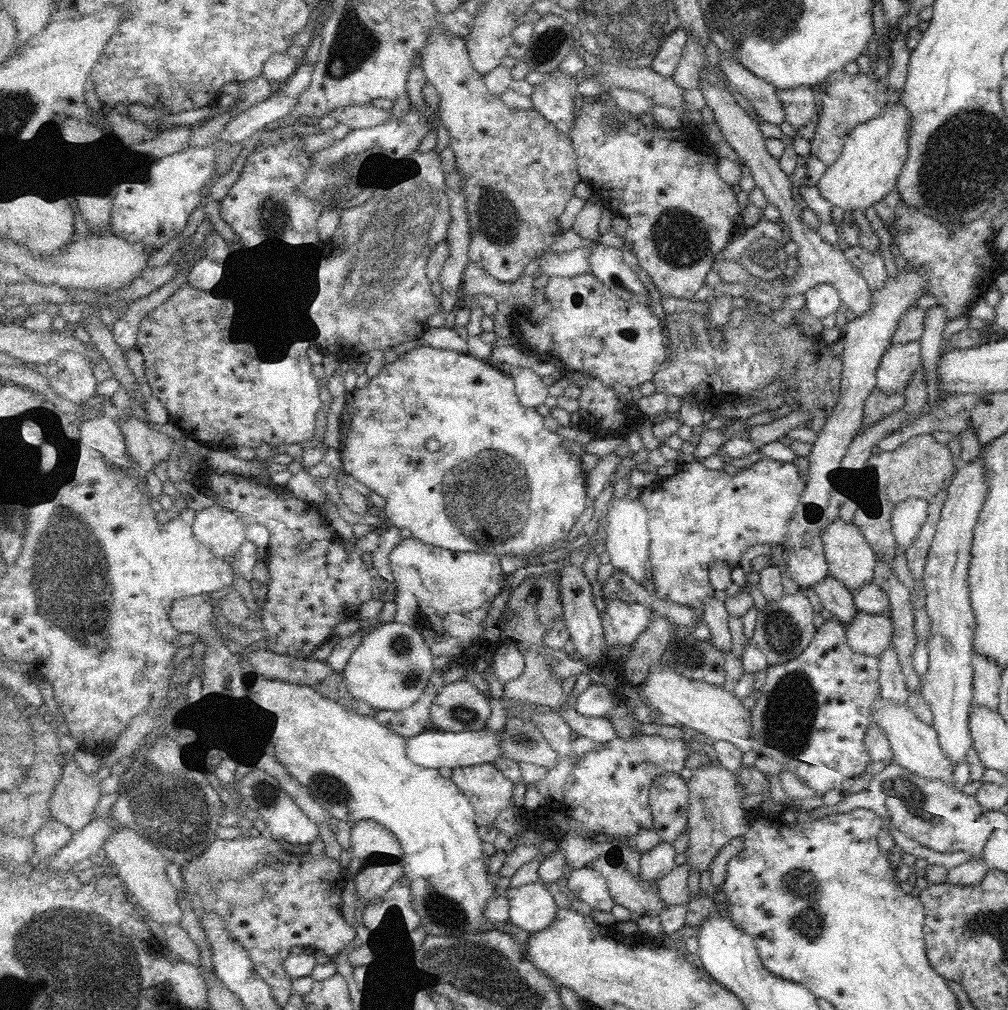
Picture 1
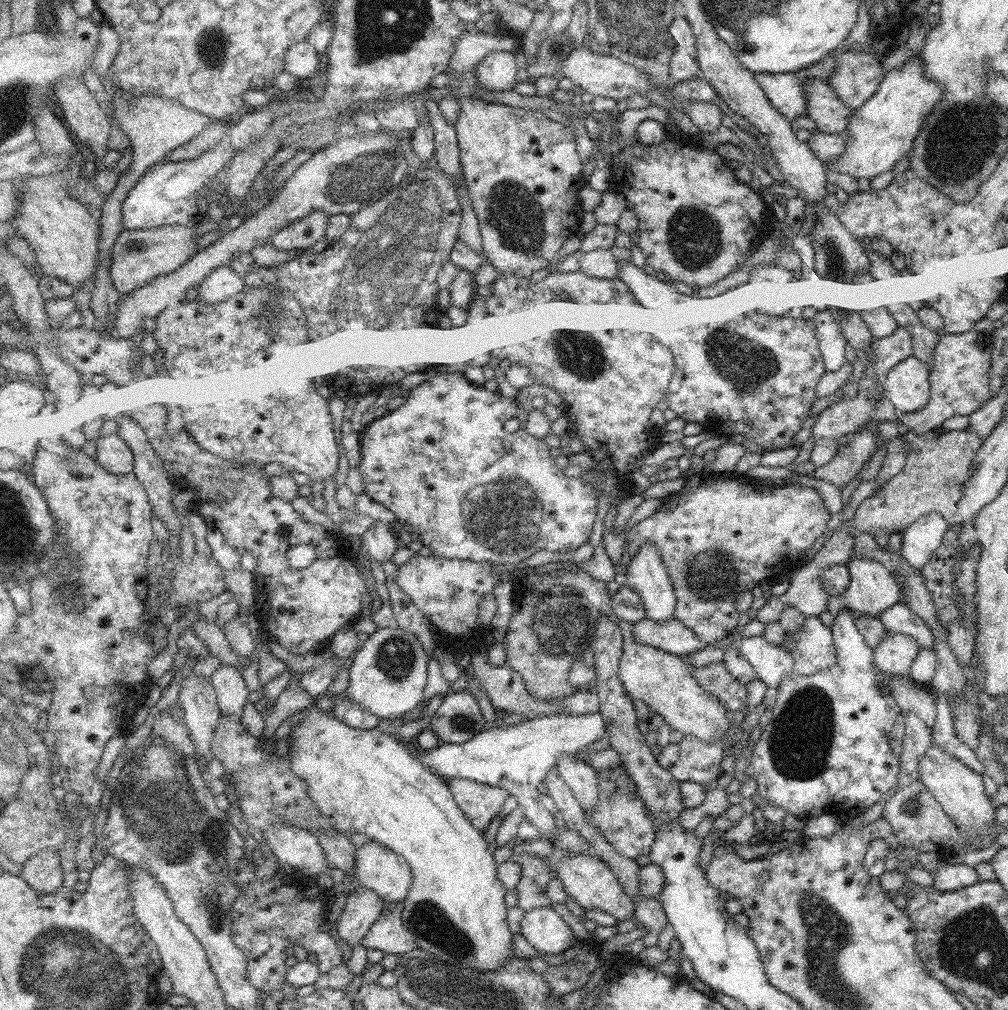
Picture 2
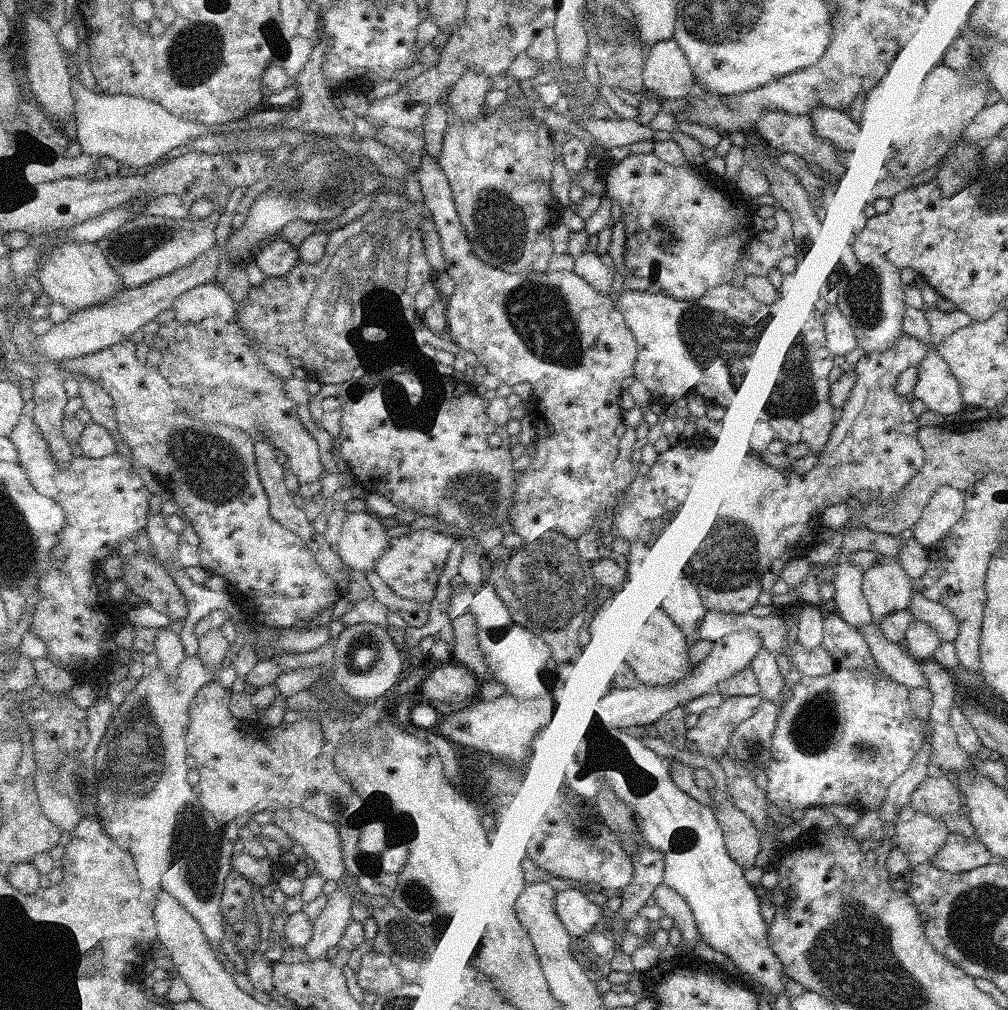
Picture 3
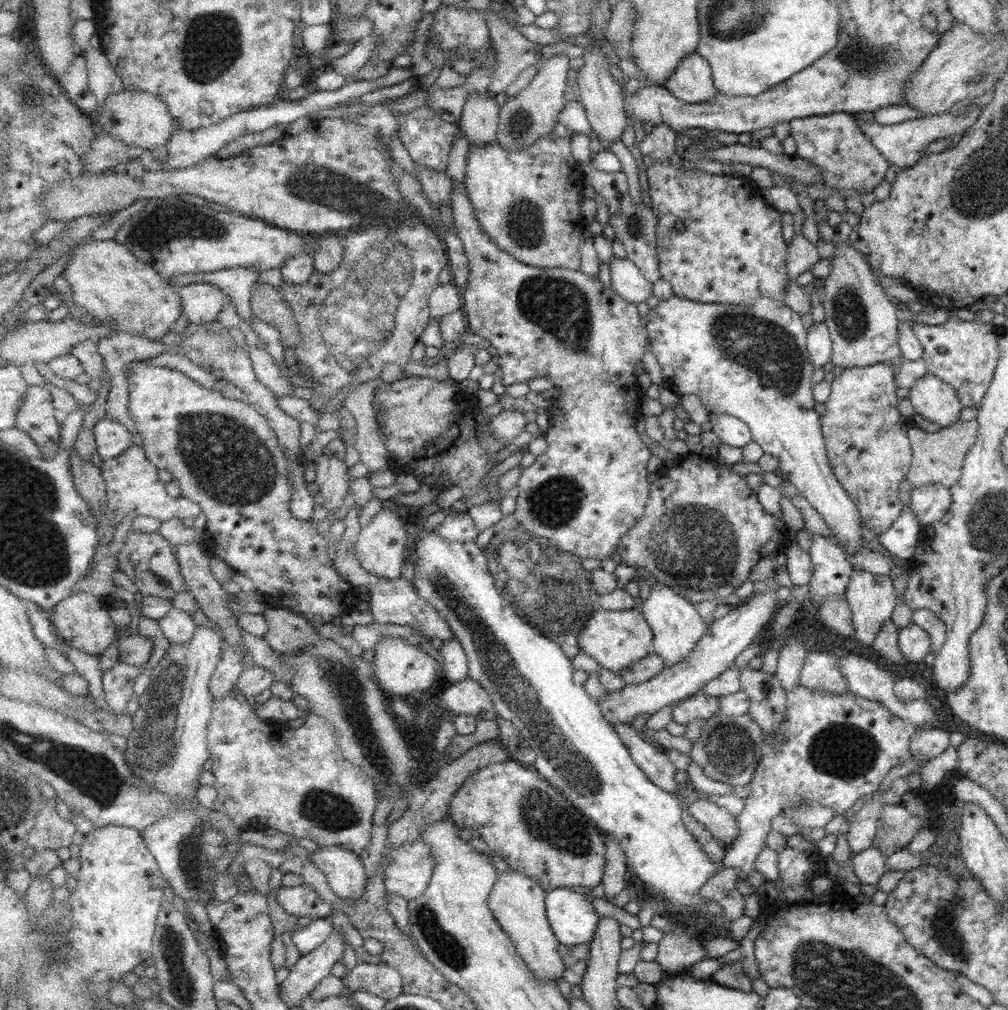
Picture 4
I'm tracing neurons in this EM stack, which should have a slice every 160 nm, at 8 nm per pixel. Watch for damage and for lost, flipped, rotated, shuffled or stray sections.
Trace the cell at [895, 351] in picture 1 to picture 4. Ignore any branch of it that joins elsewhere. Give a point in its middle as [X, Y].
[933, 400]

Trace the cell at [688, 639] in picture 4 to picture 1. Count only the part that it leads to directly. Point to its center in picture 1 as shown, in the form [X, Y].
[628, 538]

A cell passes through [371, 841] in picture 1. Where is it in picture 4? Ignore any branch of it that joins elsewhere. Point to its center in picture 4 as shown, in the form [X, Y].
[409, 872]

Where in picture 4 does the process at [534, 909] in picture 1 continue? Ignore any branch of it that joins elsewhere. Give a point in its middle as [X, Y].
[574, 919]

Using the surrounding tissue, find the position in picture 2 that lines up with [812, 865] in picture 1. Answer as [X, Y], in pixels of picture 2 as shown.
[809, 878]

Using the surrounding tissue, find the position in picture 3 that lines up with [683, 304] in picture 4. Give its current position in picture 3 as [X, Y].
[661, 305]

